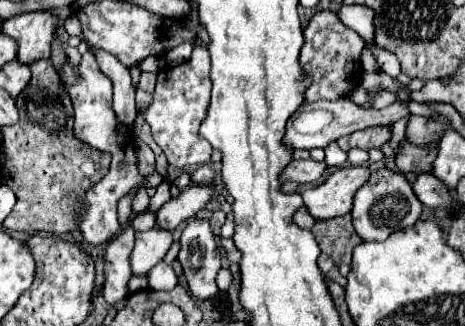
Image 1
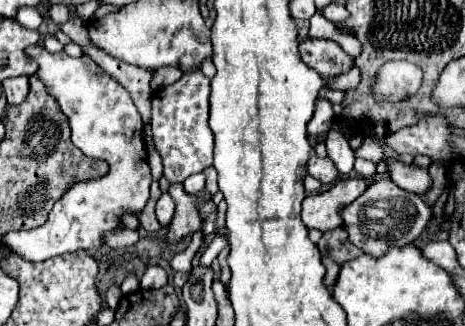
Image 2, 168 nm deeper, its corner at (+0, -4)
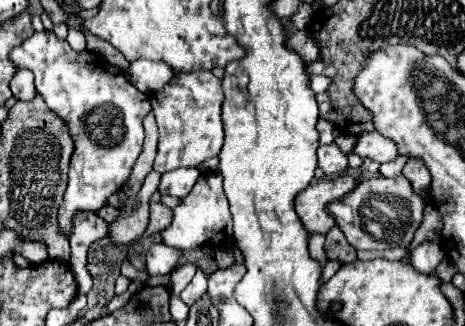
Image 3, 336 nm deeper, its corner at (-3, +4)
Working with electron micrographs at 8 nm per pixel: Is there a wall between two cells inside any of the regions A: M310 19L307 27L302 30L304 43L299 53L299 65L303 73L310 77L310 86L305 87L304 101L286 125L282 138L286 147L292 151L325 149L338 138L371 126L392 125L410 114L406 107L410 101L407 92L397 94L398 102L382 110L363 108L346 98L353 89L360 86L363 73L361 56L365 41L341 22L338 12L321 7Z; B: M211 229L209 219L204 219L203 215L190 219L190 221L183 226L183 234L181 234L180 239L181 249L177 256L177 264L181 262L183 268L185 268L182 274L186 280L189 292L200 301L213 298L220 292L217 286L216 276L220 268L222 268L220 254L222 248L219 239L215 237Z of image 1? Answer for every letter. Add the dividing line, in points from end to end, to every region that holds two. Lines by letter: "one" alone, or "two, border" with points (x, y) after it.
A: two, border (345, 97), (334, 100), (319, 98), (314, 101), (304, 101)
B: one

